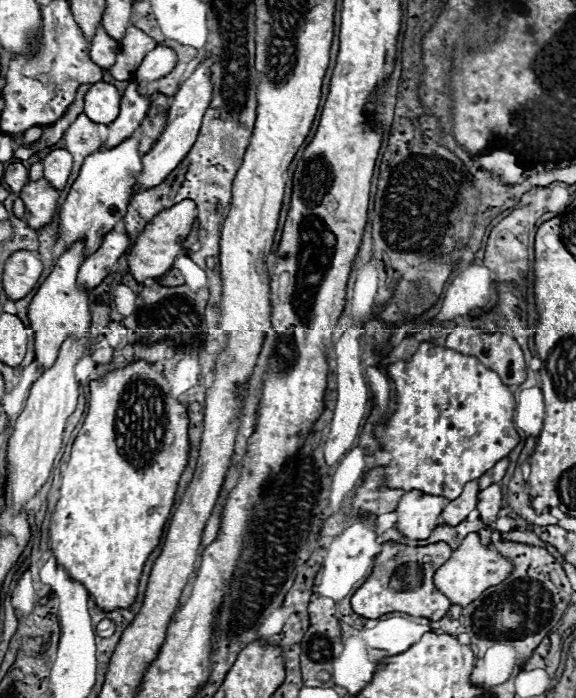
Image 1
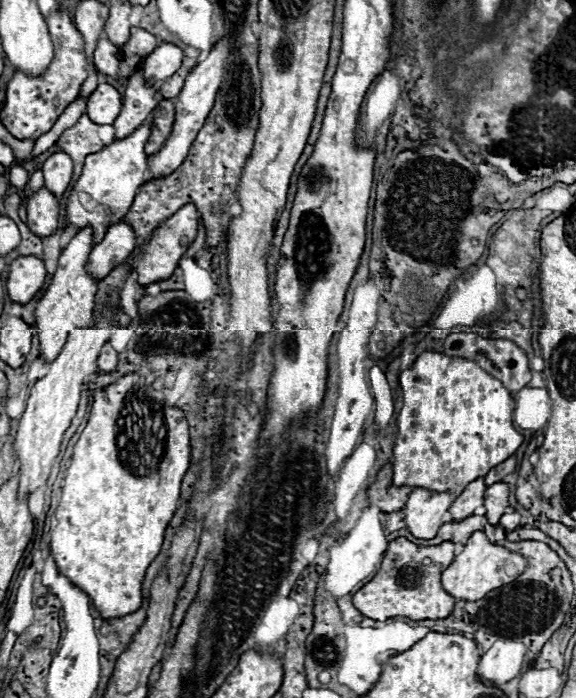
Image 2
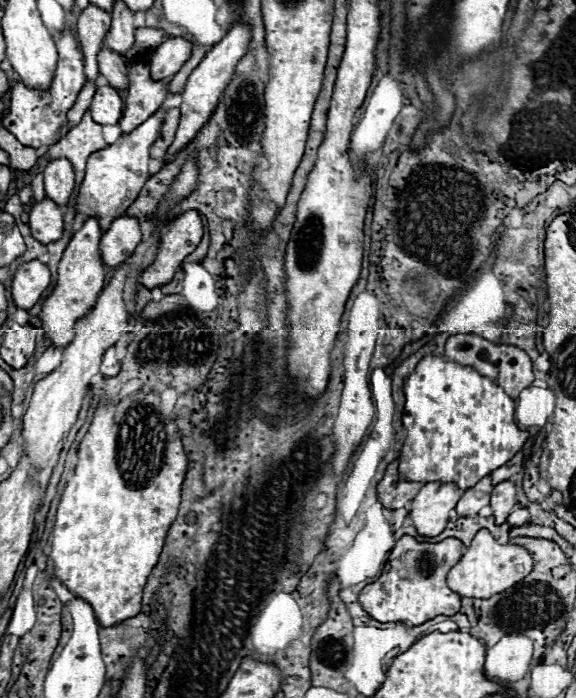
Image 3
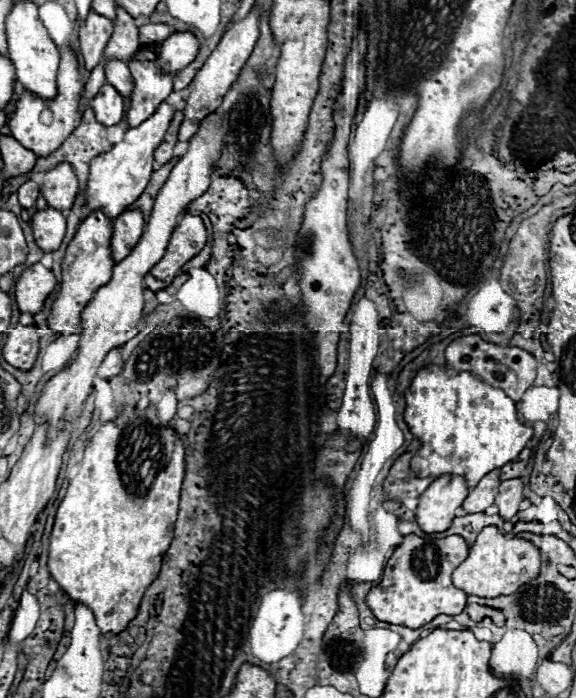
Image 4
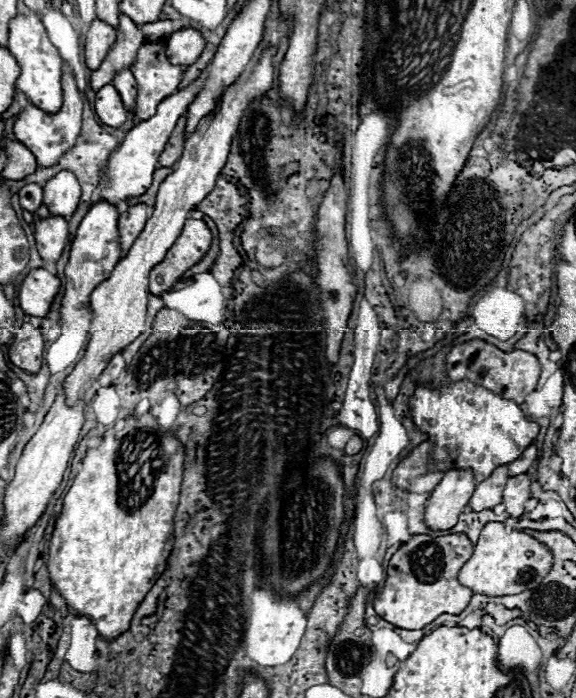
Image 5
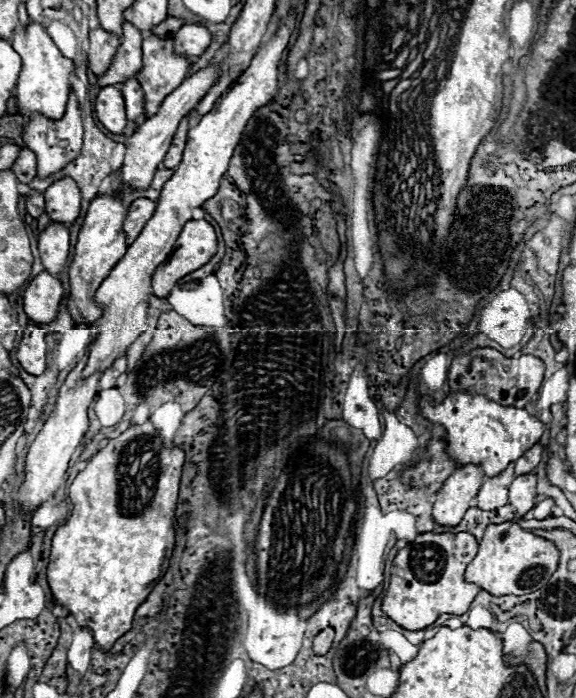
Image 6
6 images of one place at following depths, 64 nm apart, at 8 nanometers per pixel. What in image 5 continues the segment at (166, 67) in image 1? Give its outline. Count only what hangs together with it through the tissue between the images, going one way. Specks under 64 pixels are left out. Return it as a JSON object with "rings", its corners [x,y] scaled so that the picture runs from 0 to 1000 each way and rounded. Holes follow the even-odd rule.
{"rings":[[[309,43],[292,54],[288,80],[302,95],[330,95],[354,72],[354,54],[344,43]]]}

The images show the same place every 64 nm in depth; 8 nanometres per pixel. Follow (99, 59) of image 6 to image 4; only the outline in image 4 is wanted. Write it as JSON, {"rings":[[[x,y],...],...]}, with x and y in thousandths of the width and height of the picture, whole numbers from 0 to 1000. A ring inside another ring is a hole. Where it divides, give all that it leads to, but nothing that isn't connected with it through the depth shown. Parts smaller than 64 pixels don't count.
{"rings":[[[156,14],[149,29],[135,40],[135,57],[139,57],[139,77],[146,83],[146,95],[153,103],[160,103],[181,77],[181,69],[194,52],[198,34],[191,26]]]}

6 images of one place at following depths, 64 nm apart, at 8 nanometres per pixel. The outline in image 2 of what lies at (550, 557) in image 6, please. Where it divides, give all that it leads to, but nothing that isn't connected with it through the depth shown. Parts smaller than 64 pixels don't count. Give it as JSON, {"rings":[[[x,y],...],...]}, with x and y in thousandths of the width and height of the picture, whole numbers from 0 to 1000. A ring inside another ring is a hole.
{"rings":[[[830,759],[813,771],[802,791],[788,797],[785,808],[767,819],[764,834],[767,834],[767,842],[785,857],[823,862],[823,860],[840,857],[851,845],[868,842],[875,837],[885,837],[899,825],[899,819],[906,819],[906,814],[913,814],[913,802],[903,794],[885,791],[872,782],[861,782],[861,779],[847,777],[840,762]]]}

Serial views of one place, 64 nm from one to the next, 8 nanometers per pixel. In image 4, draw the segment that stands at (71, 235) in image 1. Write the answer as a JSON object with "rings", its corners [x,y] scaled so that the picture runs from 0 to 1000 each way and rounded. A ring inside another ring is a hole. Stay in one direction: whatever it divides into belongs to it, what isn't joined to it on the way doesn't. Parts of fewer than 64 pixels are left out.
{"rings":[[[281,146],[278,155],[267,160],[267,166],[250,172],[240,183],[226,183],[208,206],[198,206],[188,218],[167,223],[156,232],[156,252],[149,264],[149,298],[156,304],[177,301],[184,312],[201,315],[250,275],[267,246],[264,244],[267,212],[274,212],[274,206],[281,203],[281,195],[288,192],[288,183],[295,181],[302,160],[306,155]]]}

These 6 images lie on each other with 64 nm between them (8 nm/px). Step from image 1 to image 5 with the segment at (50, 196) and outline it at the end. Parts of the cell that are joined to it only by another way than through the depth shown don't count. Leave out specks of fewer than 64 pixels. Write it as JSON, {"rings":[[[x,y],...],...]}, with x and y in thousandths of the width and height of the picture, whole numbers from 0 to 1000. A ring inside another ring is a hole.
{"rings":[[[80,309],[80,312],[66,312],[63,315],[63,352],[66,361],[76,372],[90,372],[97,375],[115,352],[115,341],[118,341],[118,318],[108,309]]]}

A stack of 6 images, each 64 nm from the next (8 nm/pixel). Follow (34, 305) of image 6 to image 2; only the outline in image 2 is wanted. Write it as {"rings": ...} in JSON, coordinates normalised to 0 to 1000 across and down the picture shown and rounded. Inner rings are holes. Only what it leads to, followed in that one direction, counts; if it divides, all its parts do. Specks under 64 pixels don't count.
{"rings":[[[31,367],[14,384],[14,424],[21,433],[45,436],[73,415],[80,398],[76,375],[63,367]]]}

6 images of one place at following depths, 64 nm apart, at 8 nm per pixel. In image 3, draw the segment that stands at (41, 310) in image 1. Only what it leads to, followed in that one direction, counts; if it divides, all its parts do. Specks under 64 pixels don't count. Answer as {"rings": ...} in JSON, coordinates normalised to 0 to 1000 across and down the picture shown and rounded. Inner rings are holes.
{"rings":[[[149,315],[142,330],[135,330],[122,350],[111,358],[111,367],[104,372],[101,381],[101,401],[97,410],[90,413],[90,418],[80,424],[76,436],[73,436],[73,476],[80,484],[80,493],[87,499],[111,499],[115,493],[122,493],[125,481],[128,481],[128,467],[163,441],[167,427],[181,410],[181,395],[184,395],[184,384],[174,372],[170,364],[170,350],[174,350],[177,332],[170,327],[170,315]]]}

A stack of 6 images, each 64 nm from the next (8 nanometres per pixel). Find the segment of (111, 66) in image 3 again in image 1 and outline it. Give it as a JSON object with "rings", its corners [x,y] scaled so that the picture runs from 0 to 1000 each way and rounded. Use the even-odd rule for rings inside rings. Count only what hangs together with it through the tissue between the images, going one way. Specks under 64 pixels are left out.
{"rings":[[[177,37],[167,40],[167,49],[156,60],[156,83],[181,100],[191,97],[191,92],[198,92],[198,74],[205,69],[205,60],[198,54],[191,54]]]}

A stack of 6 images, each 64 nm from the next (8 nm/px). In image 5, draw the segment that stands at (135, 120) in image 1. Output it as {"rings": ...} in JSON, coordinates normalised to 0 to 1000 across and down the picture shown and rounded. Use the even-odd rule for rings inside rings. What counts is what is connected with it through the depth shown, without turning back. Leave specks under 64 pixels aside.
{"rings":[[[250,63],[226,100],[240,120],[233,172],[257,172],[267,166],[271,152],[309,129],[316,97],[288,86],[285,63]]]}

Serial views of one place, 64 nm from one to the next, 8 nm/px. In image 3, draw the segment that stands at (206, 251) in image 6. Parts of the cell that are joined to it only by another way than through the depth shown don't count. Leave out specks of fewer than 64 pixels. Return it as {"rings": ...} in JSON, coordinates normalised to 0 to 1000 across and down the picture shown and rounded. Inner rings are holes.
{"rings":[[[323,301],[319,307],[302,312],[292,330],[278,338],[271,367],[264,378],[257,378],[243,393],[243,404],[253,413],[292,407],[313,384],[316,372],[347,350],[351,335],[351,315],[340,301]]]}

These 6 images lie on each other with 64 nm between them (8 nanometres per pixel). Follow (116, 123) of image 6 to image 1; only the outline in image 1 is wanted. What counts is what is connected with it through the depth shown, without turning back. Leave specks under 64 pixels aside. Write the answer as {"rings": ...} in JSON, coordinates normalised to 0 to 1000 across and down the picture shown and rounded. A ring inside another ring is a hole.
{"rings":[[[167,117],[146,135],[146,163],[167,178],[191,178],[205,166],[208,135],[191,117]]]}

